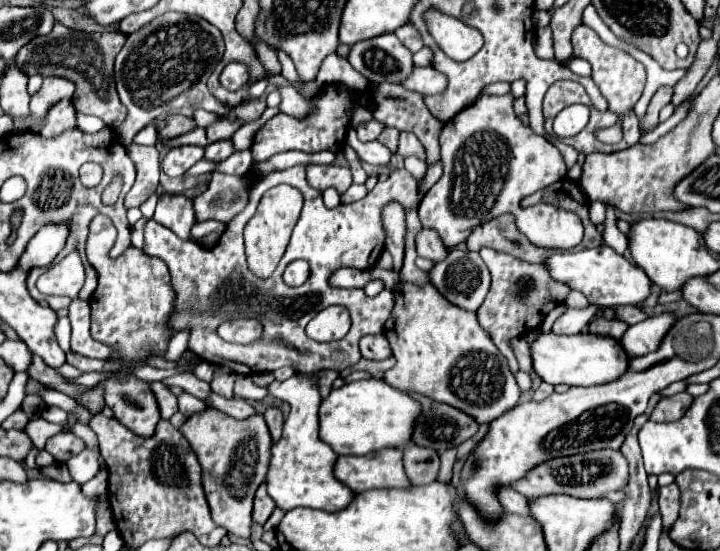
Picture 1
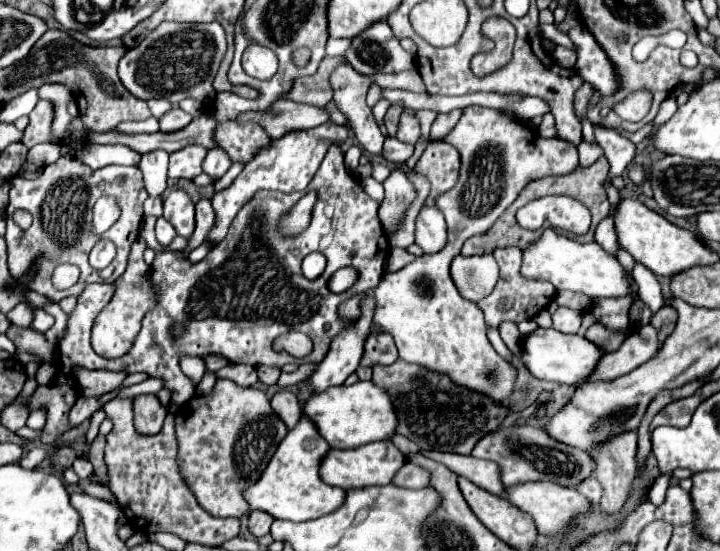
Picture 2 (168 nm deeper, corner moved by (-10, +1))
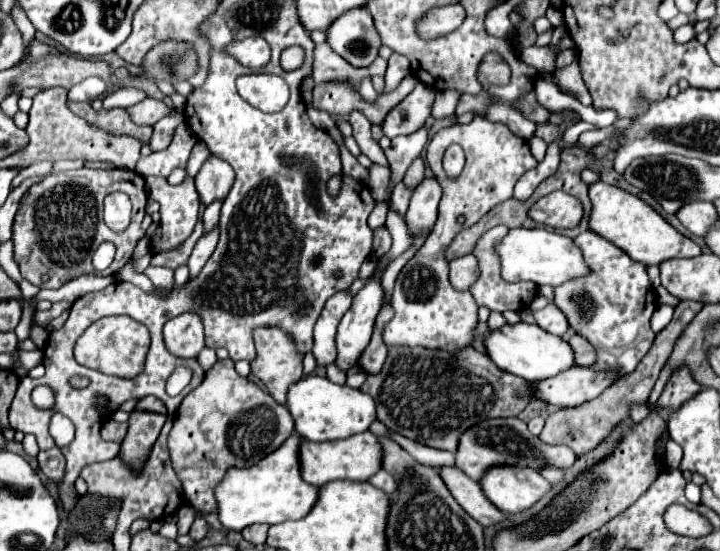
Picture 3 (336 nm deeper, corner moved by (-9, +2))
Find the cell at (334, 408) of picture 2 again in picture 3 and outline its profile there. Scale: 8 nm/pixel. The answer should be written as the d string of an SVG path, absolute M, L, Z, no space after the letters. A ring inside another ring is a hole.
M318 375L302 377L294 387L290 387L288 411L294 417L296 433L306 437L308 441L348 439L352 435L368 431L370 425L378 419L376 403L368 393L362 393L360 389L352 389L348 385L330 383L326 377Z

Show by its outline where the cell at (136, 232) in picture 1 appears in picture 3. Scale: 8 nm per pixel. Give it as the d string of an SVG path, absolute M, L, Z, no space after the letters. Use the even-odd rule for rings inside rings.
M148 267L144 271L144 275L156 285L156 287L162 287L162 289L168 289L172 283L174 283L174 271L172 269L166 269L166 267Z

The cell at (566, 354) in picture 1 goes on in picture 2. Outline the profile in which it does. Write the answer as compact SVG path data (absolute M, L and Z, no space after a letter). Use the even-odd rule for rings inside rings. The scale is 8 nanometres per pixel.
M537 328L521 342L521 362L523 366L539 380L559 382L559 384L575 384L583 378L587 378L593 370L599 358L603 356L603 350L585 340L579 334L563 334L553 328Z

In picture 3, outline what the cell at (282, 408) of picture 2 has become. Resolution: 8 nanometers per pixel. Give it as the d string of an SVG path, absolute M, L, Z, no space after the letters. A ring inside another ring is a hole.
M276 329L254 331L256 359L250 363L252 373L266 385L268 393L280 405L286 405L288 389L302 379L302 355L294 351L290 337Z

